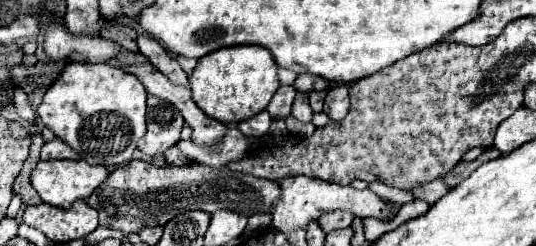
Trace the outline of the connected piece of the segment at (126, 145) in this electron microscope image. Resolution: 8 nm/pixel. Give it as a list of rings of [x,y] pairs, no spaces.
[[[74,61],[44,93],[36,115],[86,163],[114,169],[132,159],[138,139],[146,133],[146,95],[144,85],[120,67]]]

